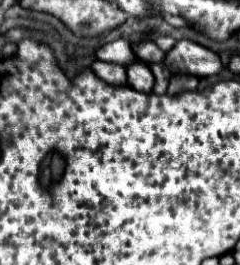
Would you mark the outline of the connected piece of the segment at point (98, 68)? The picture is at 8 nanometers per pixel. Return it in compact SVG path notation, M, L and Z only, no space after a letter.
M94 61L92 71L108 85L126 85L126 67L120 65L112 65L112 63L102 63L102 61Z

